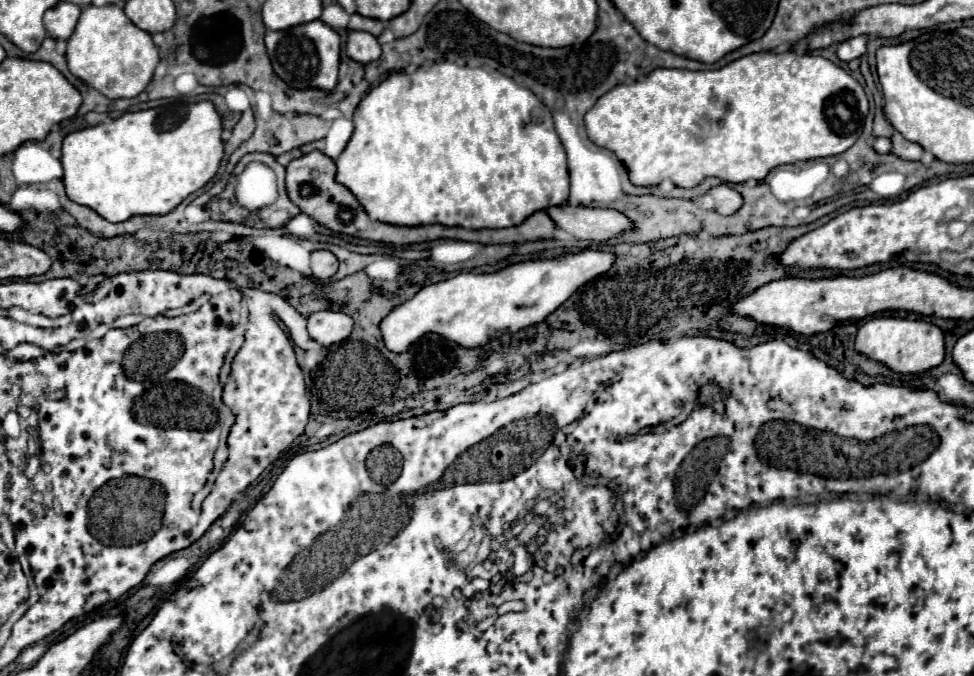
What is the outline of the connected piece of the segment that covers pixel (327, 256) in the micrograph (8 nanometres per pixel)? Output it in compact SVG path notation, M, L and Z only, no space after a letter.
M316 250L312 252L312 276L316 280L330 280L338 270L338 260L332 252Z

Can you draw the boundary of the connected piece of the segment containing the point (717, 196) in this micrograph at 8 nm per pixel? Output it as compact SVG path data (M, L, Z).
M720 184L720 186L712 188L710 194L716 200L716 212L718 214L736 214L744 204L744 198L736 190L728 188L726 184Z

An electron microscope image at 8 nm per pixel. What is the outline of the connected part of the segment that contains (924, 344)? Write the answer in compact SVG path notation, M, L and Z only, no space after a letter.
M872 318L858 330L854 350L880 364L886 364L898 374L922 374L942 364L944 360L944 334L940 328L922 320L904 318Z

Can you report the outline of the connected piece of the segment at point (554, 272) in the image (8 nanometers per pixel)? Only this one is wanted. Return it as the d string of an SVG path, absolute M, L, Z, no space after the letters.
M582 250L556 260L528 260L512 264L494 274L462 272L444 282L424 286L414 298L396 306L380 322L384 346L394 354L404 354L428 332L438 332L444 340L452 340L462 348L486 346L502 334L544 322L546 316L564 304L580 286L604 274L612 264L614 254L610 252Z

